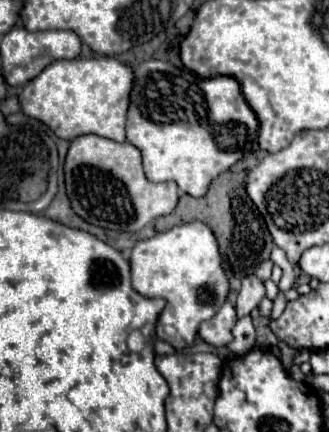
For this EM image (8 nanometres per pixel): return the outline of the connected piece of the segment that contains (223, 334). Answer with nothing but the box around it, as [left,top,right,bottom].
[198,302,238,348]

